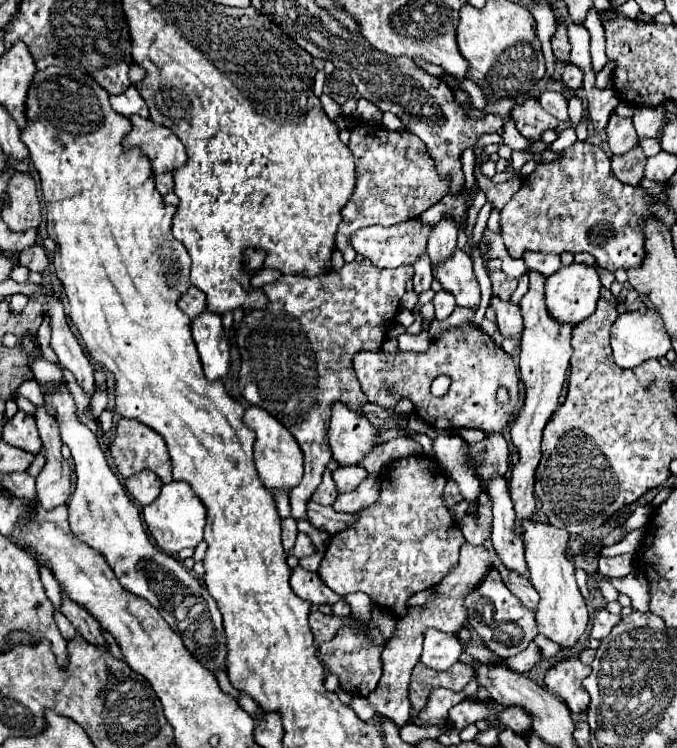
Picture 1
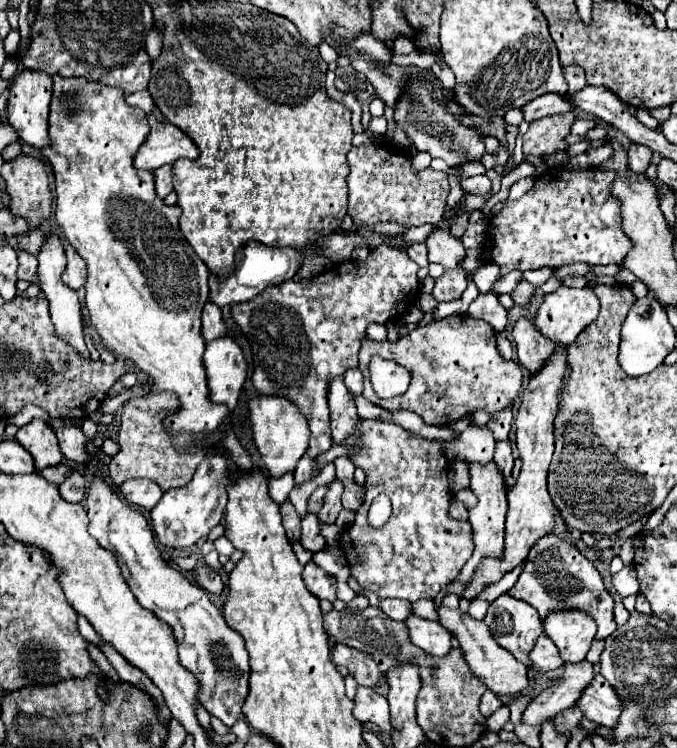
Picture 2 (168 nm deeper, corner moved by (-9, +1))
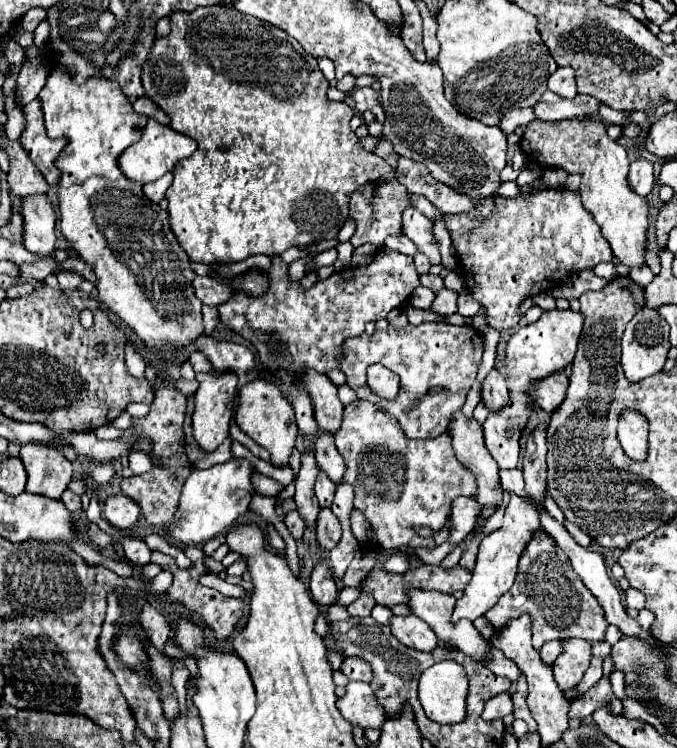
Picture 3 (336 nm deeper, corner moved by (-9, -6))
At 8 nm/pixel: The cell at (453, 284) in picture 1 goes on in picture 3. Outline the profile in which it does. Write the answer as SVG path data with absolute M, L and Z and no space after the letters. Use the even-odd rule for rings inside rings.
M414 207L404 211L404 235L416 243L418 251L424 253L432 265L442 263L438 241L434 237L434 223Z

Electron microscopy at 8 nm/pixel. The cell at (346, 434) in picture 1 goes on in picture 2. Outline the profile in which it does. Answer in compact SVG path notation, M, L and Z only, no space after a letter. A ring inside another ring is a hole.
M336 376L332 384L328 384L328 406L330 406L330 430L332 440L336 444L344 442L348 436L354 434L354 426L358 424L358 412L352 400L350 390L344 386L342 376Z

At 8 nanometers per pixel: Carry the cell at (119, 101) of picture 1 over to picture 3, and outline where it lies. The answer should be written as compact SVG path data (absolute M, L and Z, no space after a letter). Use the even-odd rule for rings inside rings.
M140 97L140 99L136 99L136 101L132 103L132 107L134 107L136 113L146 115L146 117L154 117L154 119L156 119L158 123L162 123L162 125L168 125L168 123L170 123L168 115L166 115L164 111L160 111L160 107L156 107L148 97Z

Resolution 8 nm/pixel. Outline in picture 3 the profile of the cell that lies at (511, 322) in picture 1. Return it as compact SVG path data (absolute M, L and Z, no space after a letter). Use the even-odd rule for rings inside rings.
M554 371L548 377L538 379L528 387L528 393L544 411L554 411L564 401L564 391L568 387L566 371Z

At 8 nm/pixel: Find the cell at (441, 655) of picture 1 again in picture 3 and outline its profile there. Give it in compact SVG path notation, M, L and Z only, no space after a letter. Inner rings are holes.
M416 615L392 617L390 629L396 635L396 639L400 643L404 643L406 647L410 647L410 649L418 649L418 651L430 653L430 651L434 651L438 647L436 633L430 629L428 623L424 623Z

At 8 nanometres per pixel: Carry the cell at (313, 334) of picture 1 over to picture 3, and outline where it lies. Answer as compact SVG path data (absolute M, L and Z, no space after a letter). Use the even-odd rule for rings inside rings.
M380 247L370 265L346 267L344 271L332 273L326 281L316 283L312 289L290 283L288 265L280 257L272 259L272 267L266 269L266 273L270 275L268 293L262 297L236 293L228 303L218 307L220 321L256 347L260 367L290 399L304 441L314 441L320 429L310 395L296 387L296 371L314 369L328 373L330 369L338 369L340 359L344 357L342 343L348 337L362 335L368 321L376 323L380 317L388 317L392 309L408 303L412 291L420 285L420 275L412 257L388 247ZM280 319L284 319L282 325Z

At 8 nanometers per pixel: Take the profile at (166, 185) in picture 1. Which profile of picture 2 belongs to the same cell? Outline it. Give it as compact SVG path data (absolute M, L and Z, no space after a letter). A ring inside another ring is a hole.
M162 166L158 170L154 170L156 174L156 194L160 198L166 198L172 192L172 166Z

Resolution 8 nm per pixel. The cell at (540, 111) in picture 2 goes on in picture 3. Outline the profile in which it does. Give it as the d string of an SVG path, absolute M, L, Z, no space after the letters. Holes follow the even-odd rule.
M528 107L528 109L512 109L512 111L508 111L508 113L504 115L504 119L502 119L502 123L500 123L500 129L502 129L504 133L512 133L516 127L528 125L528 123L532 123L534 119L536 119L536 115L534 115L532 107Z

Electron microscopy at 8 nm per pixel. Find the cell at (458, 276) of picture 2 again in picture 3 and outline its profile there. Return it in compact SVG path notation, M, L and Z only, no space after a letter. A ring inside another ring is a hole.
M430 273L420 275L420 283L422 283L424 287L432 289L434 293L438 293L438 291L446 289L446 287L444 287L444 279L442 279L442 277L438 277L438 275L430 275Z

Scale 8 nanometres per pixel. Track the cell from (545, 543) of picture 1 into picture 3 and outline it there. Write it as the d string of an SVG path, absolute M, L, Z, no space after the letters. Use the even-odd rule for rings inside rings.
M564 639L562 655L554 661L554 679L562 691L572 691L590 665L590 643L586 639Z

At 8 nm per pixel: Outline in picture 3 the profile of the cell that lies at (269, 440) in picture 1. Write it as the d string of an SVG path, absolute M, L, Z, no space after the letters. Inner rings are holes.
M256 379L238 391L238 409L234 413L234 421L250 439L254 439L270 453L270 461L274 467L288 467L292 453L296 451L298 425L290 401L272 381Z

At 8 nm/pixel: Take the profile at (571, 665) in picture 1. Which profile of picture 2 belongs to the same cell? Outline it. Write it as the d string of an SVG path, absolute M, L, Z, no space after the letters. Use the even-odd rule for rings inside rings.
M600 674L594 676L592 684L582 692L576 706L590 722L602 724L610 730L616 728L616 720L620 716L620 698L608 680L604 680Z

